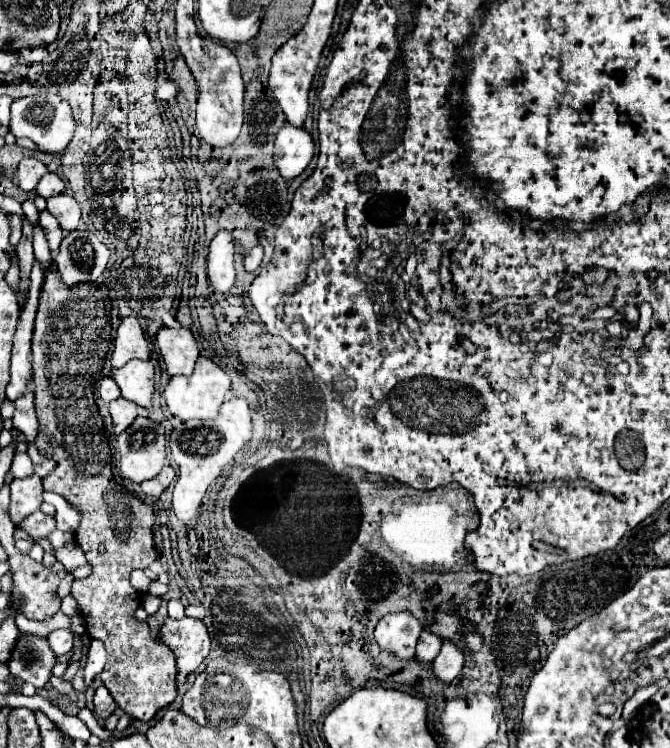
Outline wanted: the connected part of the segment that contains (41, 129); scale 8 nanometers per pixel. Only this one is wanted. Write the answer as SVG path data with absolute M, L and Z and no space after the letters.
M40 92L34 96L18 98L12 102L10 132L16 138L30 138L46 154L62 154L74 134L74 118L72 118L70 104L50 92Z

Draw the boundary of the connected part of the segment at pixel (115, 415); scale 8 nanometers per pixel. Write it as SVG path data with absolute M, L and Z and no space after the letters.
M124 398L110 402L108 408L110 408L110 416L112 416L112 422L114 422L116 434L122 434L134 422L134 418L138 414L138 406L134 402L124 400Z

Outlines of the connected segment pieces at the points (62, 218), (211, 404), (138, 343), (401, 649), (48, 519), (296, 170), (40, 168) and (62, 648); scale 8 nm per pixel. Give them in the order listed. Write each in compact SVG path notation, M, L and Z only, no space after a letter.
M58 194L58 196L48 198L48 212L56 216L62 230L72 232L80 228L80 208L72 196Z
M200 356L196 360L196 368L194 368L192 376L170 378L170 382L164 390L164 398L166 398L166 406L172 416L180 418L183 422L204 422L208 418L216 416L216 412L220 410L228 392L230 392L228 374L222 368L218 368L212 360Z
M134 316L122 318L120 326L116 330L114 338L114 352L112 352L112 366L120 368L132 358L148 360L150 358L150 348L144 338L144 332Z
M398 612L384 616L376 630L374 638L378 646L400 660L414 658L414 648L420 638L422 624L410 612Z
M36 510L20 522L20 528L24 532L28 532L28 536L32 536L32 538L48 536L56 528L56 520L52 516L46 516L42 510Z
M284 124L284 126L280 128L280 132L278 132L278 136L276 136L276 148L274 148L274 162L276 162L276 168L278 168L280 176L282 176L284 180L294 180L296 176L300 176L300 174L306 170L306 166L310 164L312 156L314 156L312 136L310 136L304 128L296 130L294 126Z
M36 158L22 160L16 170L18 188L24 192L32 192L36 188L36 184L40 182L40 178L44 176L44 172L48 172L48 168L40 160L36 160Z
M54 630L52 634L48 634L48 644L56 656L64 656L72 650L74 636L70 630Z

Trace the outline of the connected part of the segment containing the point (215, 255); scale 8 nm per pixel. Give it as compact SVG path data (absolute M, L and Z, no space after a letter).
M220 230L212 244L210 244L210 252L208 252L208 278L210 284L226 294L230 292L230 288L234 286L234 240L230 236L230 232Z

